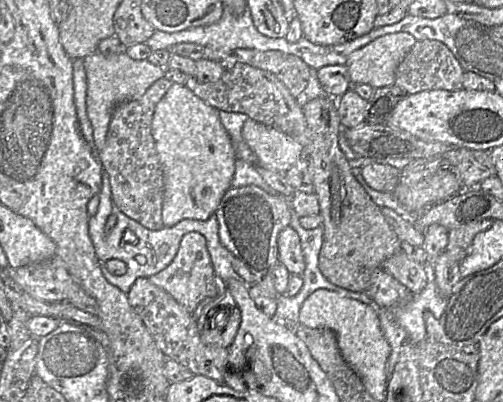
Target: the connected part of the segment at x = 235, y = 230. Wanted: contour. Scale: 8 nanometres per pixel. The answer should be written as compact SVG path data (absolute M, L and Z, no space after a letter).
M254 185L232 186L222 197L213 215L218 222L221 244L250 270L254 275L254 283L267 296L277 299L280 294L274 287L272 272L278 262L278 235L291 222L291 205L288 200Z

